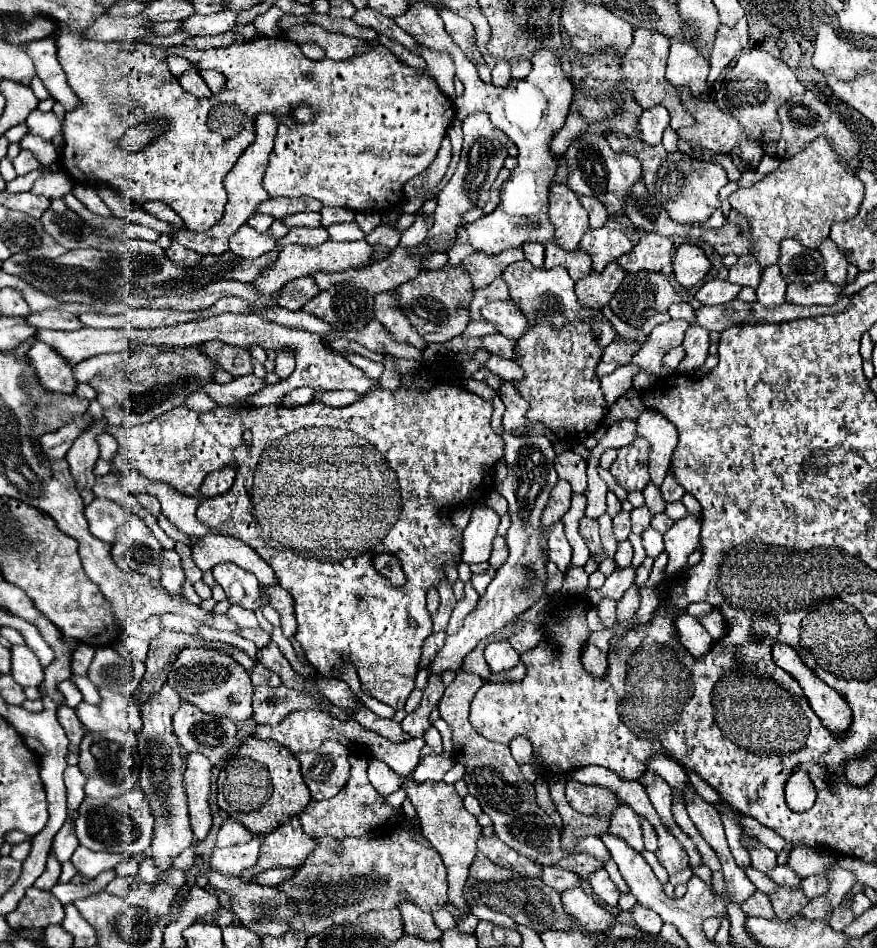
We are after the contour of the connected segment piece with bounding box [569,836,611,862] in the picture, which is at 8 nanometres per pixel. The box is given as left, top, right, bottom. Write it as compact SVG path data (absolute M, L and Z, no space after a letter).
M583 836L583 838L579 838L575 842L575 848L569 854L579 854L579 852L587 852L587 854L595 856L601 862L609 862L611 860L609 850L605 848L605 844L597 836Z

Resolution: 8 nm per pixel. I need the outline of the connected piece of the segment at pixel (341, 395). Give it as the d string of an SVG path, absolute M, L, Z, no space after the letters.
M335 390L335 392L319 392L317 394L317 400L323 404L329 404L329 406L349 406L361 398L363 396L353 390Z

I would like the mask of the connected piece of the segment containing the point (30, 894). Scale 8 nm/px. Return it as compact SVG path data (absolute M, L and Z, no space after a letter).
M29 888L25 898L19 902L17 910L5 916L5 922L15 930L21 928L47 928L51 924L61 924L65 912L63 904L51 894L37 888Z

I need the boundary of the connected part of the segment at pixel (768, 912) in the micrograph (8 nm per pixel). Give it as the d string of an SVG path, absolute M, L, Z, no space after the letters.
M759 890L741 904L741 910L745 912L745 916L761 916L767 920L775 920L775 914L773 914L773 908L769 904L767 894L763 894Z

